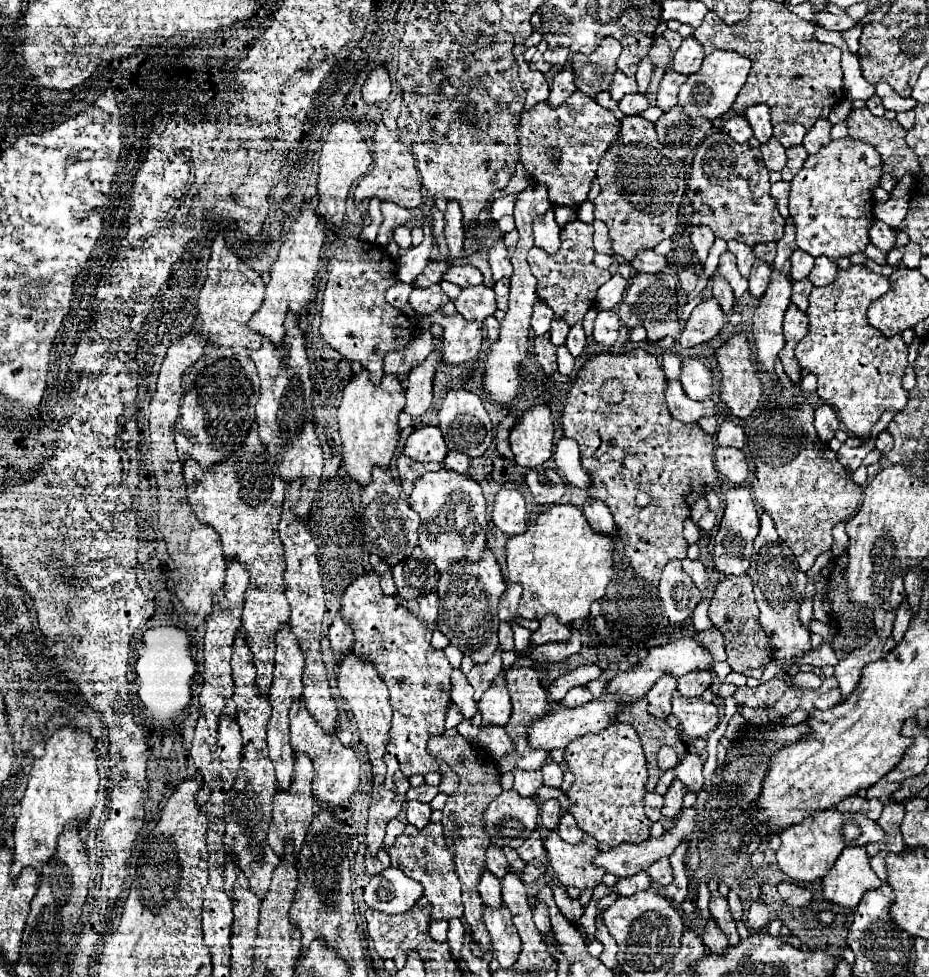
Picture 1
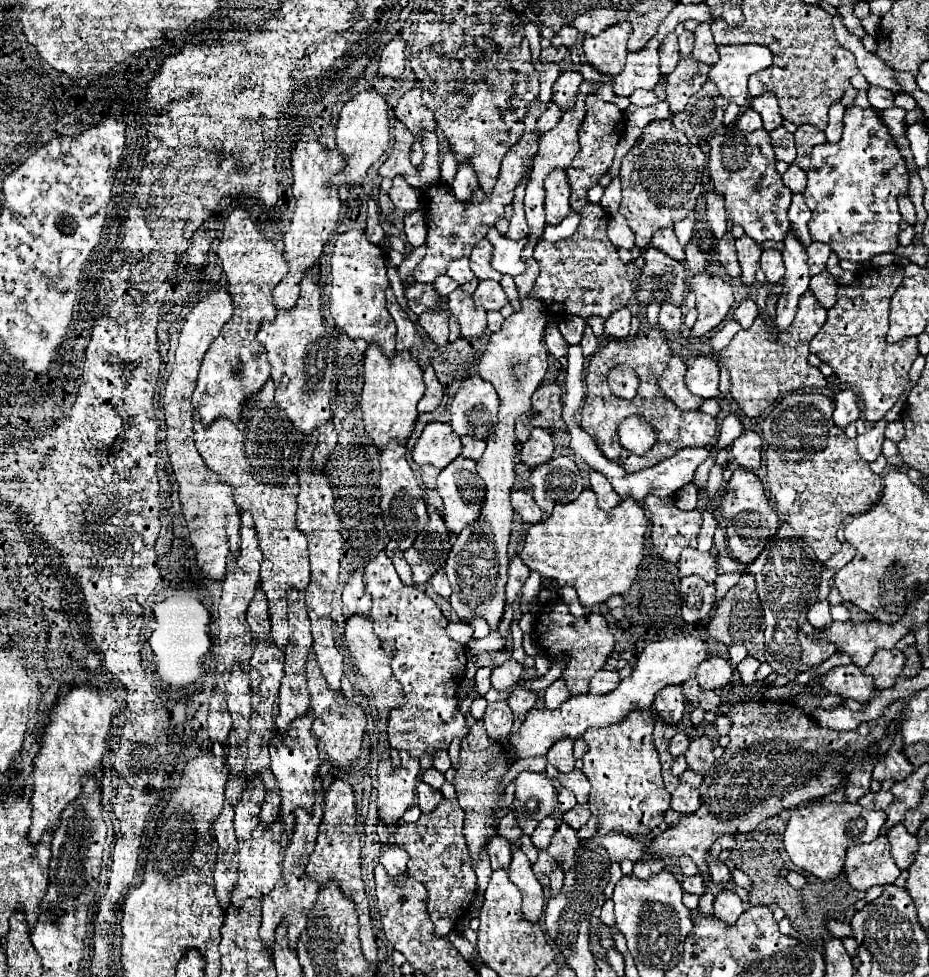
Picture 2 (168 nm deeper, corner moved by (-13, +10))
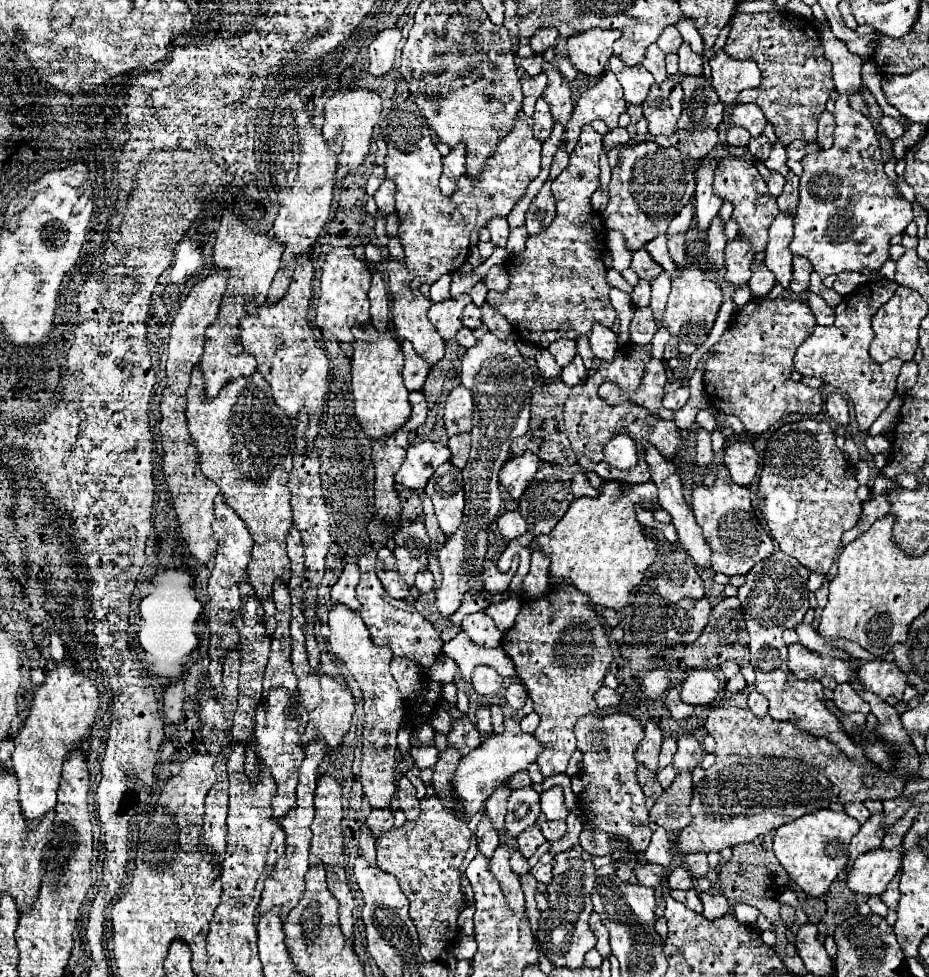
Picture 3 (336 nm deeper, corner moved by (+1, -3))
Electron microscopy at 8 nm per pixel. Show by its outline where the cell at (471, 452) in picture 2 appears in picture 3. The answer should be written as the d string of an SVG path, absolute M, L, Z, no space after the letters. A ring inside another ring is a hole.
M460 433L456 437L450 437L450 443L448 443L450 451L452 451L452 457L450 461L458 467L458 469L464 469L466 461L468 461L468 453L470 453L470 433Z

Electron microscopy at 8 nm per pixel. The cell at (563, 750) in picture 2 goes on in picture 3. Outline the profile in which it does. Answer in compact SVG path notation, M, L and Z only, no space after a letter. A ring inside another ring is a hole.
M558 581L550 593L536 599L522 599L522 609L514 625L502 637L502 649L514 661L516 673L534 703L534 711L540 715L534 737L544 745L544 751L536 763L544 777L564 773L570 755L576 751L574 725L578 717L598 709L594 693L602 687L612 663L608 629L602 615L574 585Z

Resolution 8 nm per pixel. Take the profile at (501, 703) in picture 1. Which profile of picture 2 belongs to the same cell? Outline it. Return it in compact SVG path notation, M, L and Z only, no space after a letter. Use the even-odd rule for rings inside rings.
M510 658L508 662L492 670L492 688L498 692L510 690L520 680L520 674L522 674L522 666L514 658Z

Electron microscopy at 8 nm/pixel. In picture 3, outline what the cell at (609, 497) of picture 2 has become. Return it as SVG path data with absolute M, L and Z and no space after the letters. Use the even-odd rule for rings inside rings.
M578 471L574 477L572 477L572 493L574 497L596 497L598 491L590 485L586 473Z

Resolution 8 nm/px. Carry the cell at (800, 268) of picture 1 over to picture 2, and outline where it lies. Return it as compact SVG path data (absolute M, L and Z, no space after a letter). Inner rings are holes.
M812 242L808 248L808 268L810 268L810 276L816 276L818 272L824 272L826 268L826 260L830 256L830 248L826 244L818 244Z

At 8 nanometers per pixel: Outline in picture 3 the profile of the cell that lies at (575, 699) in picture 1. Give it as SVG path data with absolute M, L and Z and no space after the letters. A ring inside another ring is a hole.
M602 687L598 693L596 693L596 703L598 707L610 707L610 705L620 705L620 699L622 695L618 695L618 691L614 689L608 689L608 687Z

